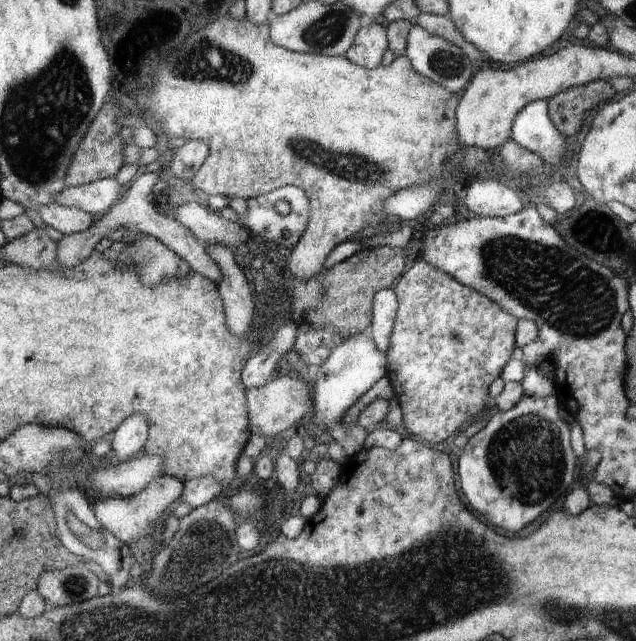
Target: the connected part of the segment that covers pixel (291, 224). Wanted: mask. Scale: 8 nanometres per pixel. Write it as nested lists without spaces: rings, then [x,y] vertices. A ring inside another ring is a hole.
[[[286,185],[277,190],[272,190],[268,194],[262,194],[257,198],[248,200],[246,204],[248,204],[248,210],[246,210],[246,214],[239,215],[239,224],[248,228],[250,233],[260,241],[270,240],[270,242],[276,242],[280,246],[285,246],[288,250],[290,248],[294,249],[294,246],[298,244],[298,240],[302,238],[302,232],[306,230],[308,218],[310,218],[308,198],[306,198],[306,194],[300,188]],[[278,200],[285,200],[289,204],[292,204],[294,211],[291,211],[287,216],[278,214],[276,212],[276,202]]]

